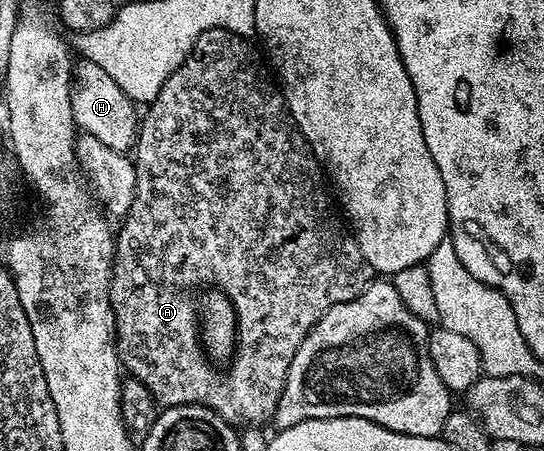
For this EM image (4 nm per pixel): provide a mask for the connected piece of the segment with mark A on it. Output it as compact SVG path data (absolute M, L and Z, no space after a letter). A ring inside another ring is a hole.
M227 29L204 31L204 35L196 39L182 66L167 79L164 87L160 87L160 95L156 95L156 99L150 102L145 110L138 126L136 148L132 153L136 171L136 199L132 203L130 214L121 222L122 230L119 228L116 233L110 302L114 312L116 348L121 368L129 376L140 379L152 392L161 408L203 404L231 423L240 419L250 421L246 423L251 426L262 427L265 426L265 421L273 422L274 412L280 403L280 394L286 386L292 359L300 343L304 343L306 336L314 330L314 324L334 305L359 297L370 286L370 282L375 280L376 274L368 259L364 259L353 232L336 212L336 205L332 200L322 166L310 152L306 140L302 138L302 132L294 126L294 121L286 110L286 99L282 96L279 86L262 74L262 65L258 62L257 55L250 50L250 44L247 38L230 33ZM193 285L206 285L202 287L213 287L219 293L226 293L234 305L238 317L238 347L234 350L231 365L228 367L231 368L224 377L212 369L213 362L202 350L200 305L196 300L196 293L194 297Z

